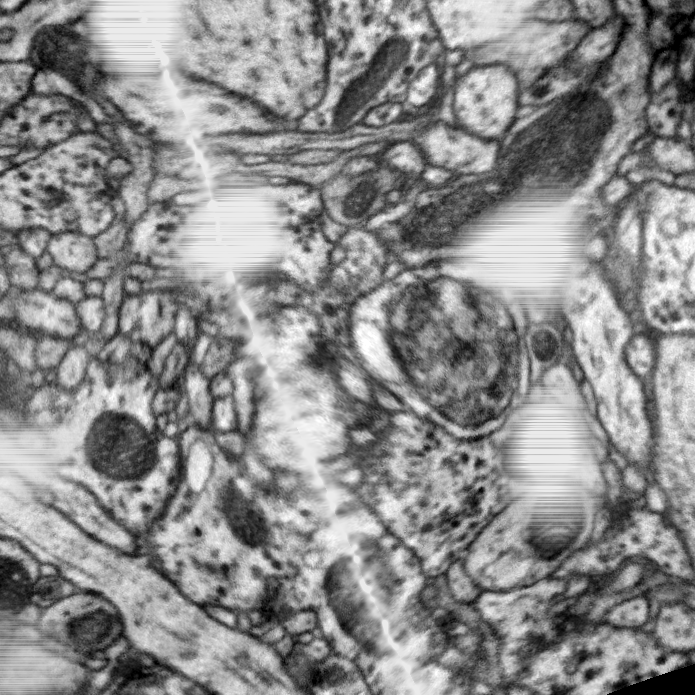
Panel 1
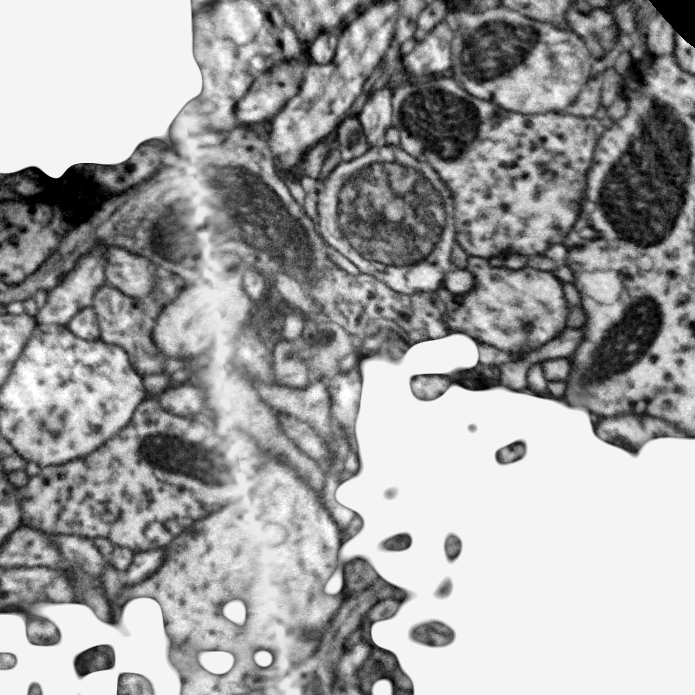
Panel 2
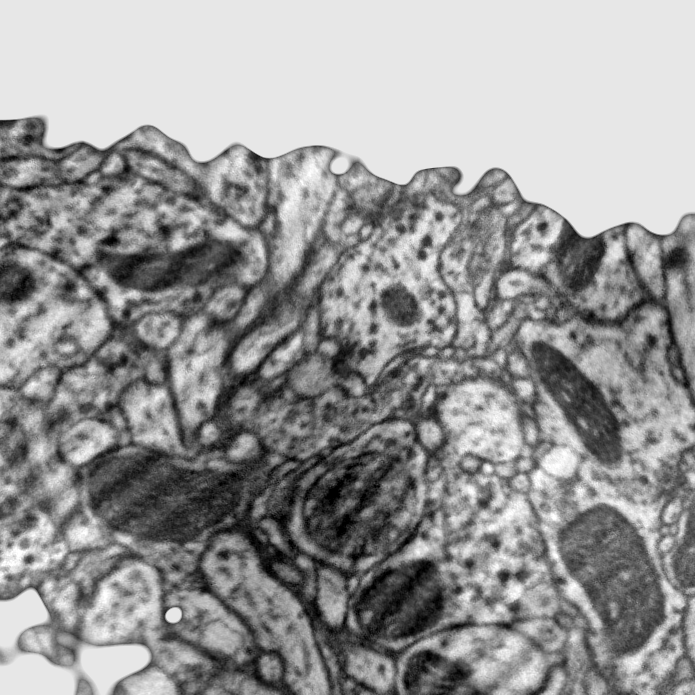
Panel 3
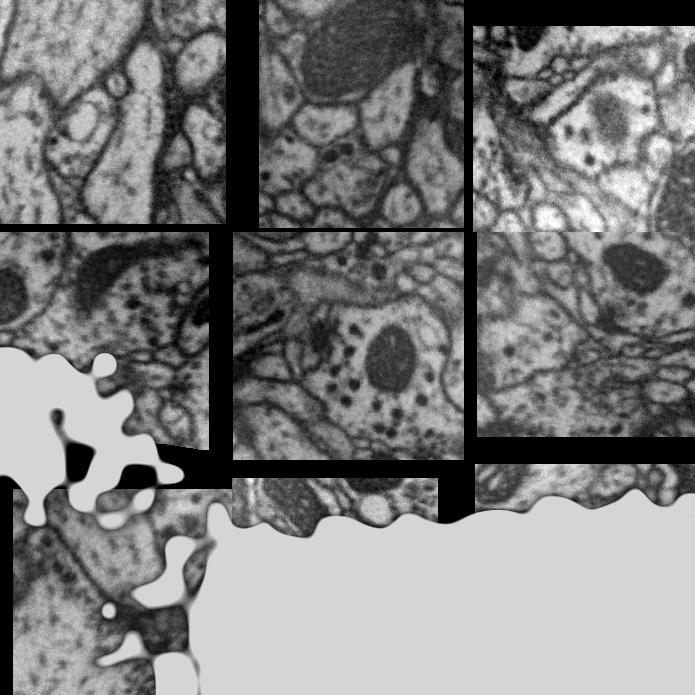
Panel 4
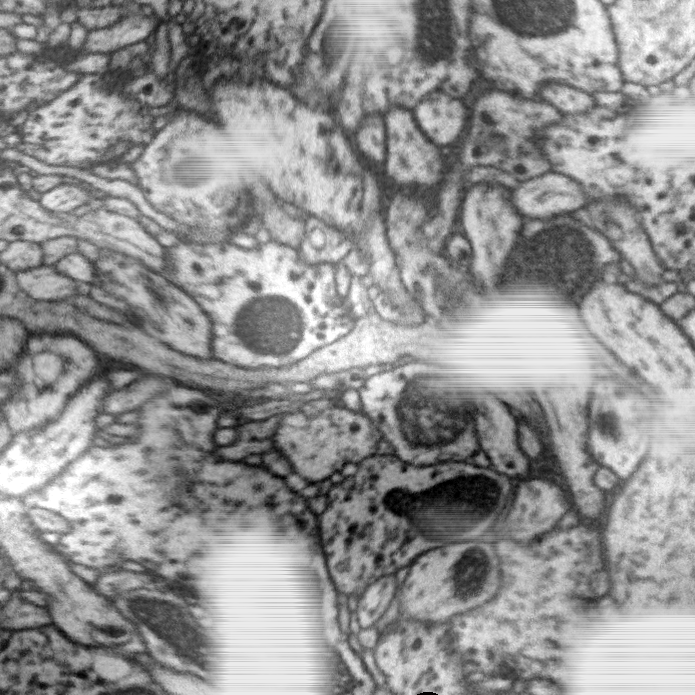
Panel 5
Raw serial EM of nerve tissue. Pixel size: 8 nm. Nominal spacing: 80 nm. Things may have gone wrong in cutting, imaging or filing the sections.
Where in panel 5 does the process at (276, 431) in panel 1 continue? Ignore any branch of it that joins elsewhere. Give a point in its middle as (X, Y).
(321, 437)

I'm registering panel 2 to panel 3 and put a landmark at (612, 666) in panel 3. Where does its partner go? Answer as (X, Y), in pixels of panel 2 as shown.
(642, 73)

